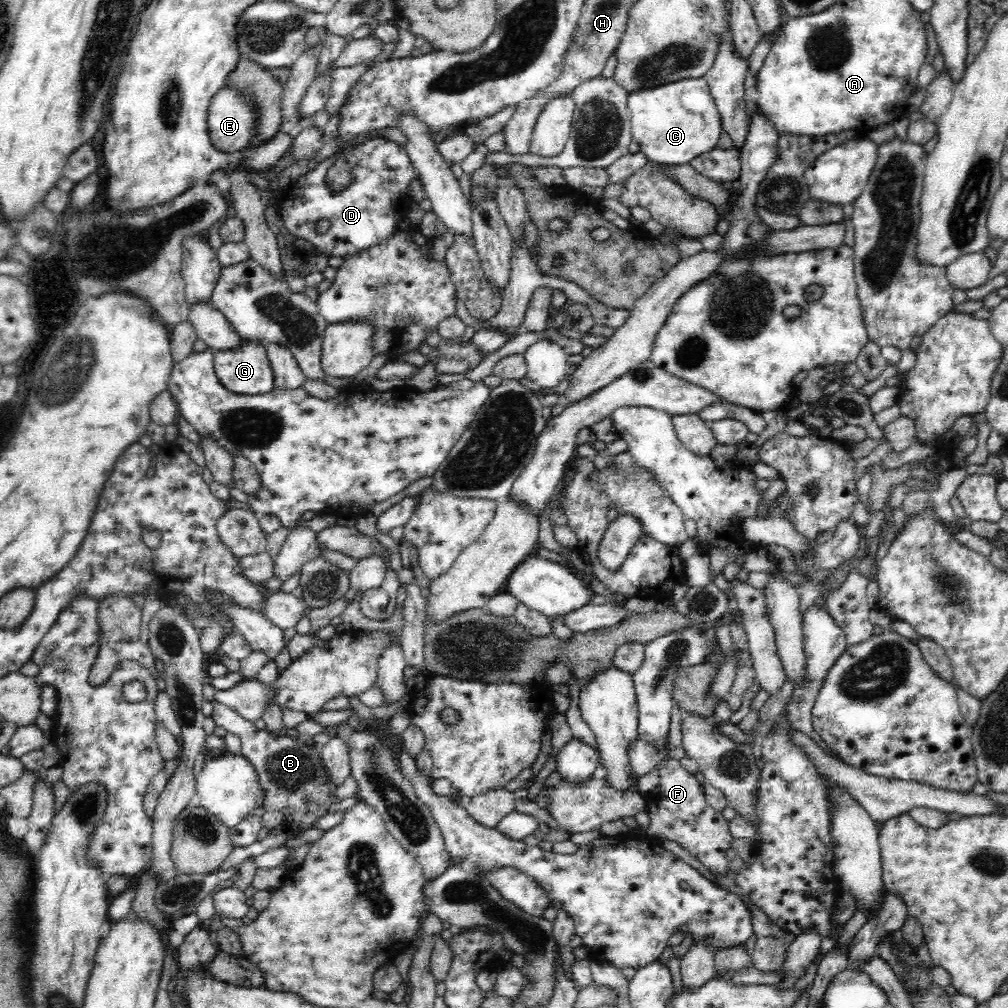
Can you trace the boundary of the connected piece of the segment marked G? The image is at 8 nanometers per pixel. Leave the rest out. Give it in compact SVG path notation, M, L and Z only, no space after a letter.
M248 341L234 350L213 351L217 377L224 388L244 395L262 395L273 389L272 369L265 346Z

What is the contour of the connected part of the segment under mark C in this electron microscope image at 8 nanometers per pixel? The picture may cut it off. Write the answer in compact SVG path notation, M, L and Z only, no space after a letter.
M705 77L684 79L668 84L660 84L656 88L640 88L627 92L626 106L630 117L632 140L639 144L640 152L645 154L649 162L661 164L686 164L712 150L720 136L720 118L716 103L708 90Z

